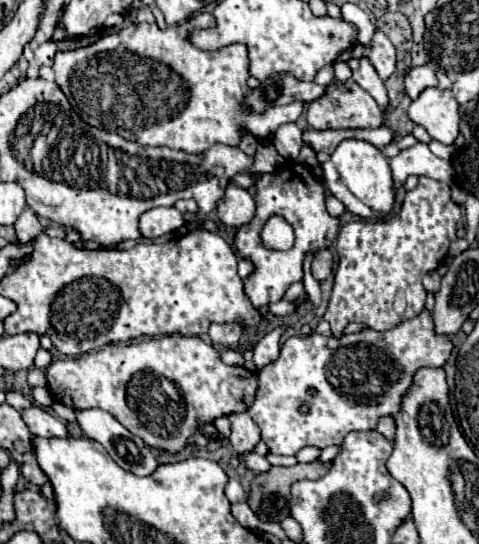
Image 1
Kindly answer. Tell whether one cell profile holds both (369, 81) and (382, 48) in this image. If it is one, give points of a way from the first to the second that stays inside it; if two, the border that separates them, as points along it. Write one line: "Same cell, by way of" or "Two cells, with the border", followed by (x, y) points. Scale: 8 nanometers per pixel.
Two cells, with the border (366, 53), (371, 64), (375, 67), (379, 78), (384, 81)

